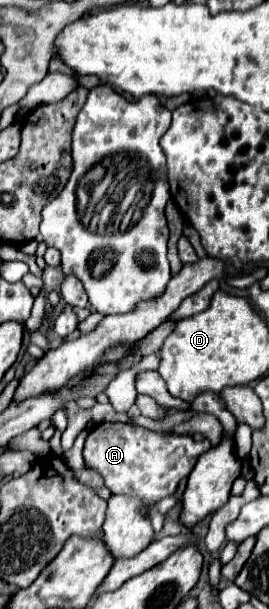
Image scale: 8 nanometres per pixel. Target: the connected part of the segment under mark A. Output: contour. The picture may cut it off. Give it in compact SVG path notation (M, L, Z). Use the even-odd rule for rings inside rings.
M100 422L86 438L84 460L104 476L106 488L112 494L136 494L142 502L156 504L178 490L180 482L192 472L198 456L208 450L210 442L206 438L196 442L188 434L154 432L124 422Z

